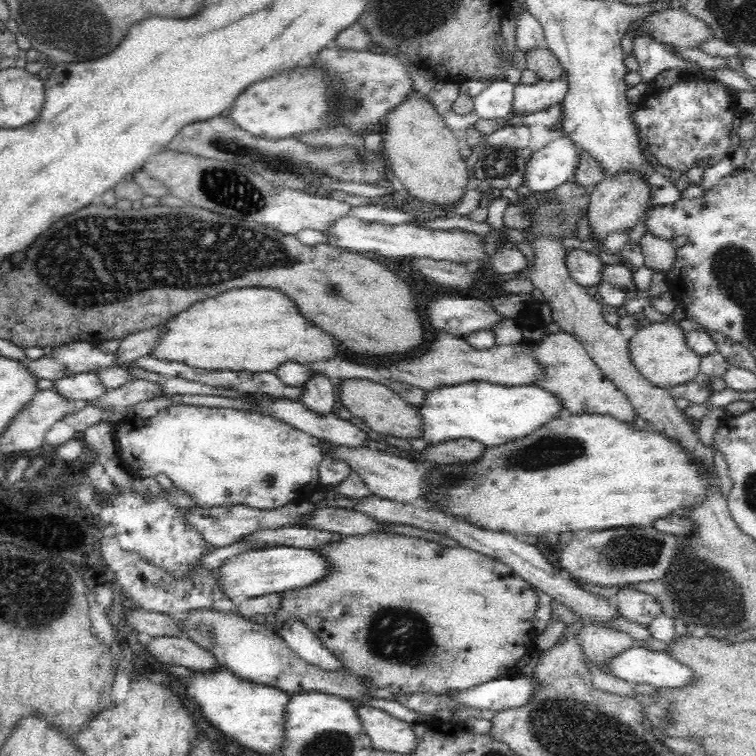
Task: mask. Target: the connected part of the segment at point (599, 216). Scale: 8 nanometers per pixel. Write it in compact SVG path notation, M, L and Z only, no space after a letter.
M623 171L622 174L604 176L598 182L589 200L587 212L588 226L591 230L591 240L603 241L614 232L625 232L628 234L650 209L649 183L641 178L641 174L633 174L633 171Z

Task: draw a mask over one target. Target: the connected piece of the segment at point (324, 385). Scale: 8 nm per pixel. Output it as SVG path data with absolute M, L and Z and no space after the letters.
M306 364L307 369L311 370L308 380L301 386L300 401L310 409L317 412L321 416L324 414L332 414L332 406L334 404L334 385L330 381L330 377L312 369L310 364Z

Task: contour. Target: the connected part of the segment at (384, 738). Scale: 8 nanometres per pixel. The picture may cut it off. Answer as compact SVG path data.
M366 705L357 706L356 711L358 720L372 743L373 750L409 754L414 745L417 745L412 724Z

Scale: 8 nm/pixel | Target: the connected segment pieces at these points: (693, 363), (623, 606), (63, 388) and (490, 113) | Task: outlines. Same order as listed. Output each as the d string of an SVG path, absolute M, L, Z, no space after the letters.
M651 324L646 328L639 328L628 338L630 360L638 369L638 372L658 388L668 389L670 387L686 384L694 381L698 373L700 356L686 347L686 338L683 330L676 324Z
M633 585L619 587L613 600L617 612L626 620L646 624L646 626L652 618L662 612L660 603L652 595L634 588Z
M81 372L56 379L52 381L52 388L64 400L86 400L92 403L106 392L93 372Z
M506 79L487 84L480 94L473 98L473 110L480 119L501 119L509 117L513 102L514 85Z

